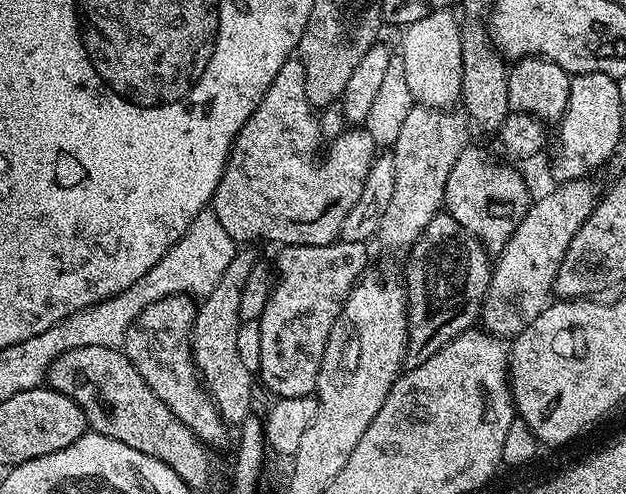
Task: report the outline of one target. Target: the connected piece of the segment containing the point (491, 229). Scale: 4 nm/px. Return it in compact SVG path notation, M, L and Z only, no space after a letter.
M468 144L460 156L456 156L452 172L448 172L442 204L445 213L450 214L456 224L478 239L487 251L501 252L508 244L512 232L516 232L520 220L524 220L531 201L532 193L516 171L498 162L489 162L480 147Z

